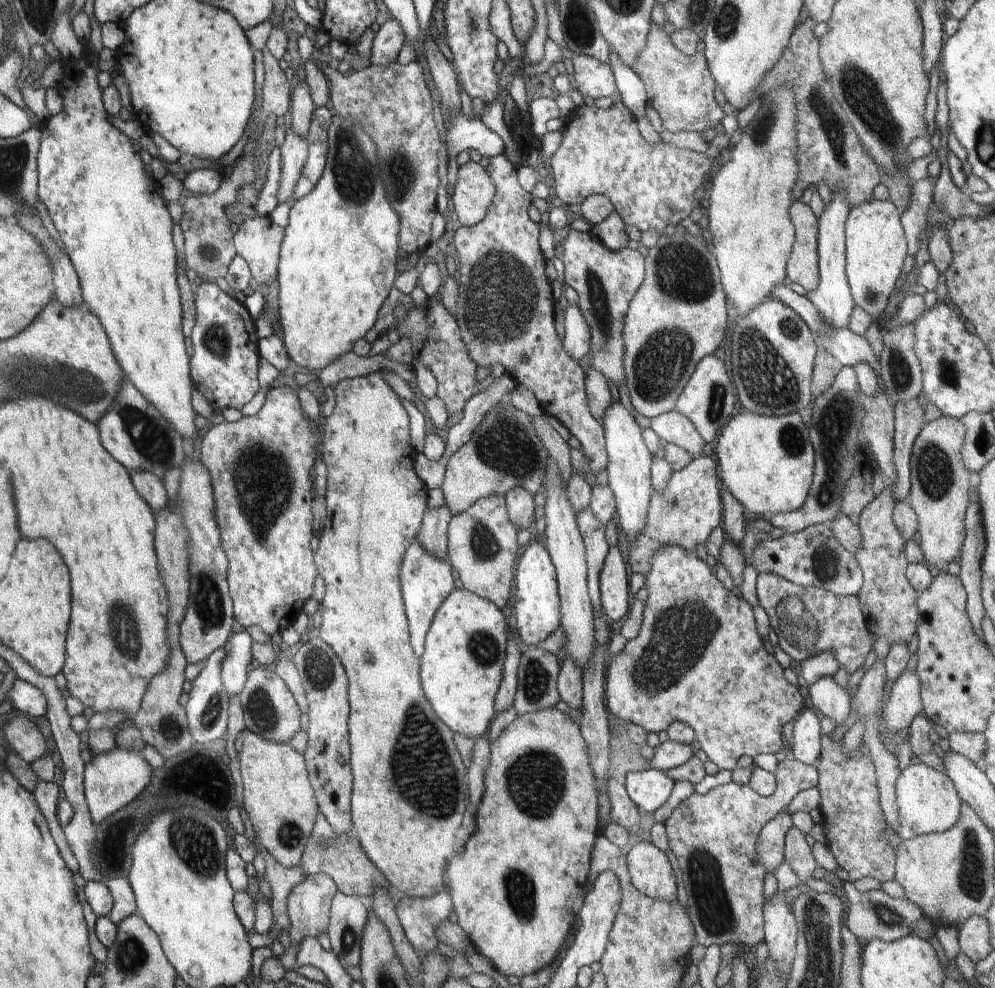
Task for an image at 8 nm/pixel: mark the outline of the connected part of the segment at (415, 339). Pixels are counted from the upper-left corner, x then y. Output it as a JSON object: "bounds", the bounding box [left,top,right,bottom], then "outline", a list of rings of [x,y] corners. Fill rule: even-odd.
{"bounds":[366,286,479,419],"outline":[[[393,286],[388,298],[380,307],[375,325],[366,333],[366,338],[373,341],[380,336],[381,332],[388,332],[389,328],[398,330],[401,337],[408,336],[410,338],[413,358],[418,359],[434,373],[437,383],[436,395],[446,405],[450,418],[458,419],[462,415],[462,410],[468,399],[479,392],[479,383],[476,383],[477,364],[468,354],[455,316],[452,316],[452,313],[435,298],[429,298],[423,306],[414,306],[409,293]],[[400,306],[407,313],[407,317],[403,319],[399,319],[395,315],[395,309]]]}

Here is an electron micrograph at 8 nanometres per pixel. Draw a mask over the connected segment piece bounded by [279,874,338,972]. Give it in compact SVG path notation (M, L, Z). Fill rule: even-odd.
M310 874L290 891L287 898L287 913L291 927L287 939L291 941L291 946L279 959L287 972L291 971L291 967L296 962L295 946L299 945L305 938L314 937L317 939L320 934L327 932L330 922L331 902L337 892L336 883L328 874Z

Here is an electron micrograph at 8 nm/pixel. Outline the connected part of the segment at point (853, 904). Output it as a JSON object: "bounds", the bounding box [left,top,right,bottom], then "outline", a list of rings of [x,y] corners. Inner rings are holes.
{"bounds":[843,879,923,943],"outline":[[[843,879],[843,890],[846,894],[846,914],[844,925],[860,942],[874,939],[891,943],[903,939],[913,932],[913,925],[923,918],[923,912],[918,904],[908,899],[893,899],[882,889],[860,894],[854,885]]]}

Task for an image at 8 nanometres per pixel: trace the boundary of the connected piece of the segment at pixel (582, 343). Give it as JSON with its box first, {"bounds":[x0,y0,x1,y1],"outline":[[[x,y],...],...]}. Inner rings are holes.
{"bounds":[563,304,591,363],"outline":[[[569,304],[564,314],[565,337],[563,345],[570,358],[578,363],[590,353],[591,330],[579,306]]]}

